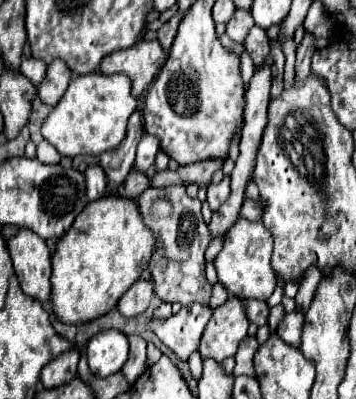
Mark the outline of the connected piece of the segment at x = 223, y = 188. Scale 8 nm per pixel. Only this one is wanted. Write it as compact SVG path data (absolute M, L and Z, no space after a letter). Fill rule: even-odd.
M224 177L222 179L222 183L218 183L218 185L210 185L208 187L208 205L210 205L210 209L212 211L218 211L220 209L220 205L228 199L228 195L230 195L230 179L228 177Z

